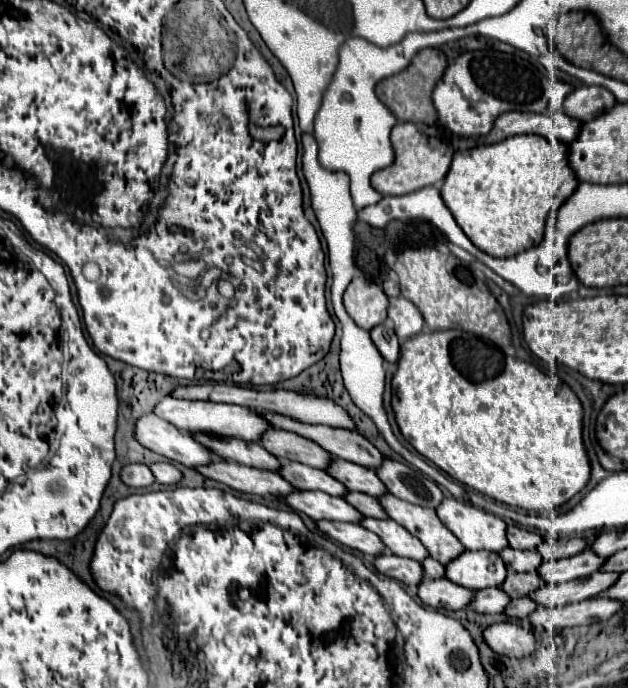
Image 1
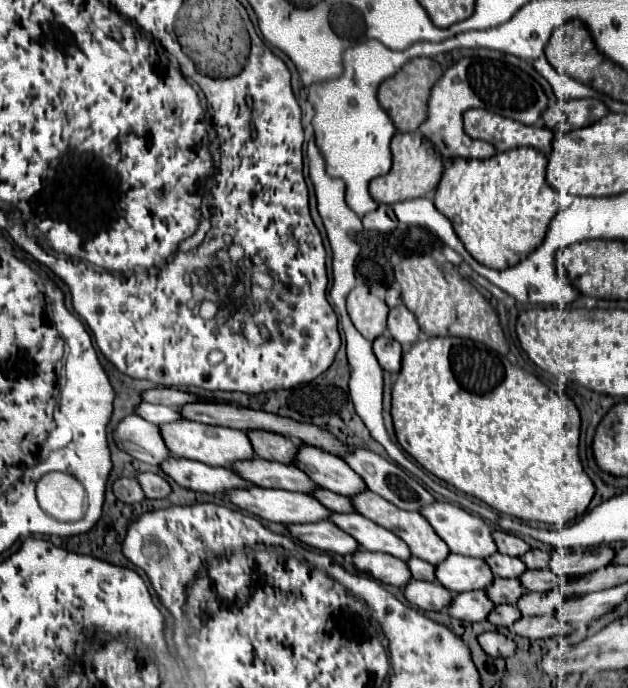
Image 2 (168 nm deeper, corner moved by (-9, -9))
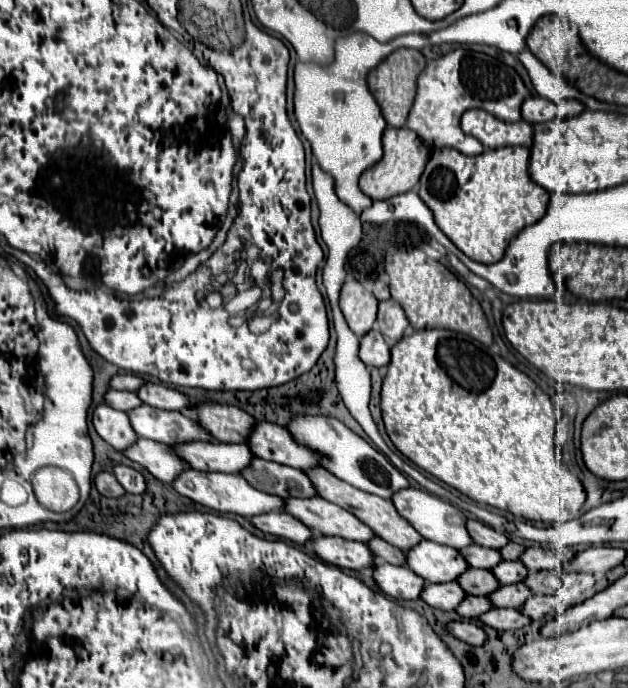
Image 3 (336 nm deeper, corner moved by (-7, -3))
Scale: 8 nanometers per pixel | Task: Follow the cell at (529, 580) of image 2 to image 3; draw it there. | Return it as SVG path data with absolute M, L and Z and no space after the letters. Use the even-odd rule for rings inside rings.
M501 562L499 566L495 566L491 570L495 574L495 578L501 582L501 584L517 584L517 582L523 582L529 574L527 566L523 566L523 562Z

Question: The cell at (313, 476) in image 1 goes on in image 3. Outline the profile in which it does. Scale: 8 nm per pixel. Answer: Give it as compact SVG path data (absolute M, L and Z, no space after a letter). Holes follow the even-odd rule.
M187 442L175 450L195 470L225 474L239 474L255 458L247 444L233 442Z

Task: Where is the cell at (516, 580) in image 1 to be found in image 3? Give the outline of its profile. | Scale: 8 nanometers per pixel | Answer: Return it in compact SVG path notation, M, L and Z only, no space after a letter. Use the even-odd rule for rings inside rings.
M469 568L465 574L457 578L457 582L471 596L489 596L501 586L501 582L491 574L491 570L481 570L481 568Z

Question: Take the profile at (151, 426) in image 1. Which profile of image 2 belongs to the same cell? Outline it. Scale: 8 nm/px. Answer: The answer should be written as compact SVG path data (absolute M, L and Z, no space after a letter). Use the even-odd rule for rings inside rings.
M135 414L125 416L115 432L115 444L129 456L147 462L147 464L161 464L161 460L169 458L171 452L165 448L165 442L161 440L157 426L149 424L147 420L137 418Z

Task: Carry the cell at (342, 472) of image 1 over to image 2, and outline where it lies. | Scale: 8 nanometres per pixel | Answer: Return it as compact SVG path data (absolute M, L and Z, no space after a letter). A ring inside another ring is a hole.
M301 442L293 466L305 472L317 486L337 492L341 496L353 496L365 490L363 480L335 454Z

